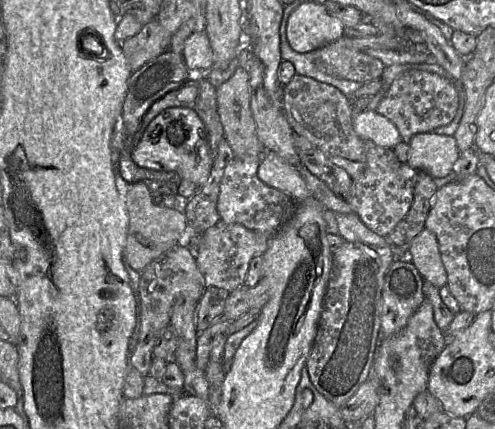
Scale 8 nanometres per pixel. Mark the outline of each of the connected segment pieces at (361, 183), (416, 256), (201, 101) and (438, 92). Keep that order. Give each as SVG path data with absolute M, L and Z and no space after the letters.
M370 141L364 142L367 163L364 173L352 180L350 198L346 201L353 213L374 233L386 237L408 213L414 195L417 170L398 160L393 149L382 148Z
M424 228L412 240L408 258L424 280L437 288L447 284L447 273L441 260L437 238L433 232Z
M189 74L189 78L187 78L187 80L180 87L173 89L155 101L144 115L137 132L133 136L128 137L133 142L133 146L135 147L142 138L142 135L149 123L163 110L171 107L187 107L193 109L197 113L205 124L211 150L215 153L218 144L224 138L224 132L217 111L216 87L205 78L205 74Z
M410 70L391 83L375 111L391 121L398 129L402 141L409 143L416 134L433 132L449 124L456 114L458 104L456 86L449 78L443 78L437 73Z

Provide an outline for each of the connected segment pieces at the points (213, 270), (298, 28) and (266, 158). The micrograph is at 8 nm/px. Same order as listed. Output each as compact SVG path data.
M219 221L199 235L194 247L196 264L204 278L206 288L223 288L233 292L244 285L250 261L263 255L269 237L238 223Z
M304 2L289 15L286 37L296 52L314 51L342 36L342 22L331 14L322 2Z
M265 151L260 158L258 178L266 185L280 190L297 201L312 196L299 169L272 151Z

